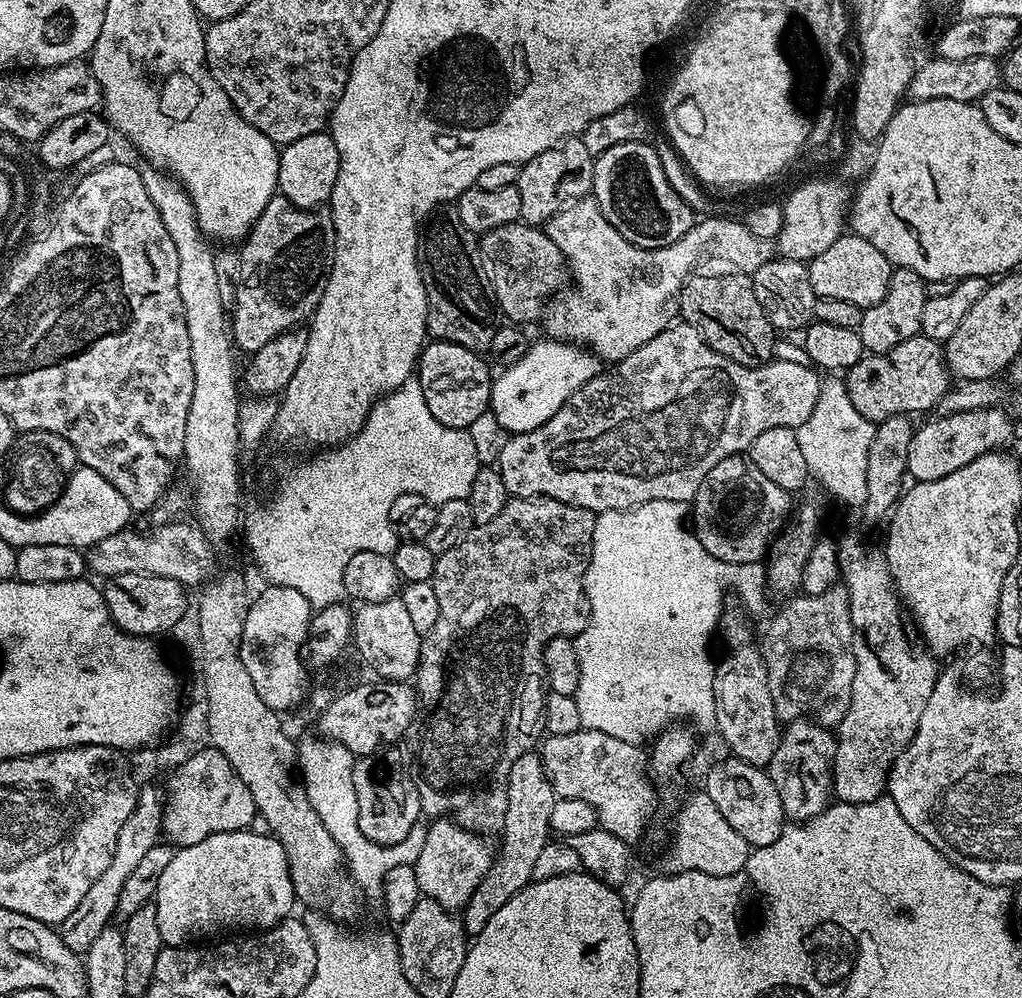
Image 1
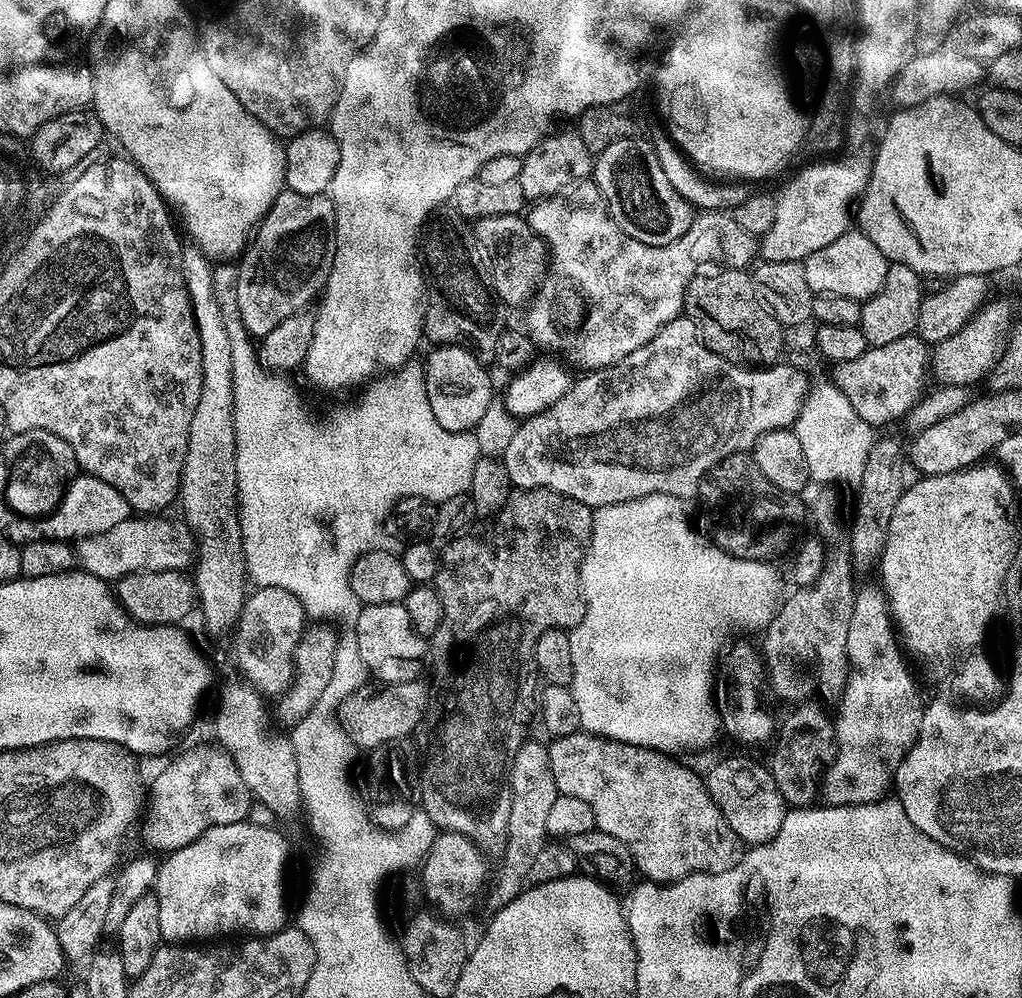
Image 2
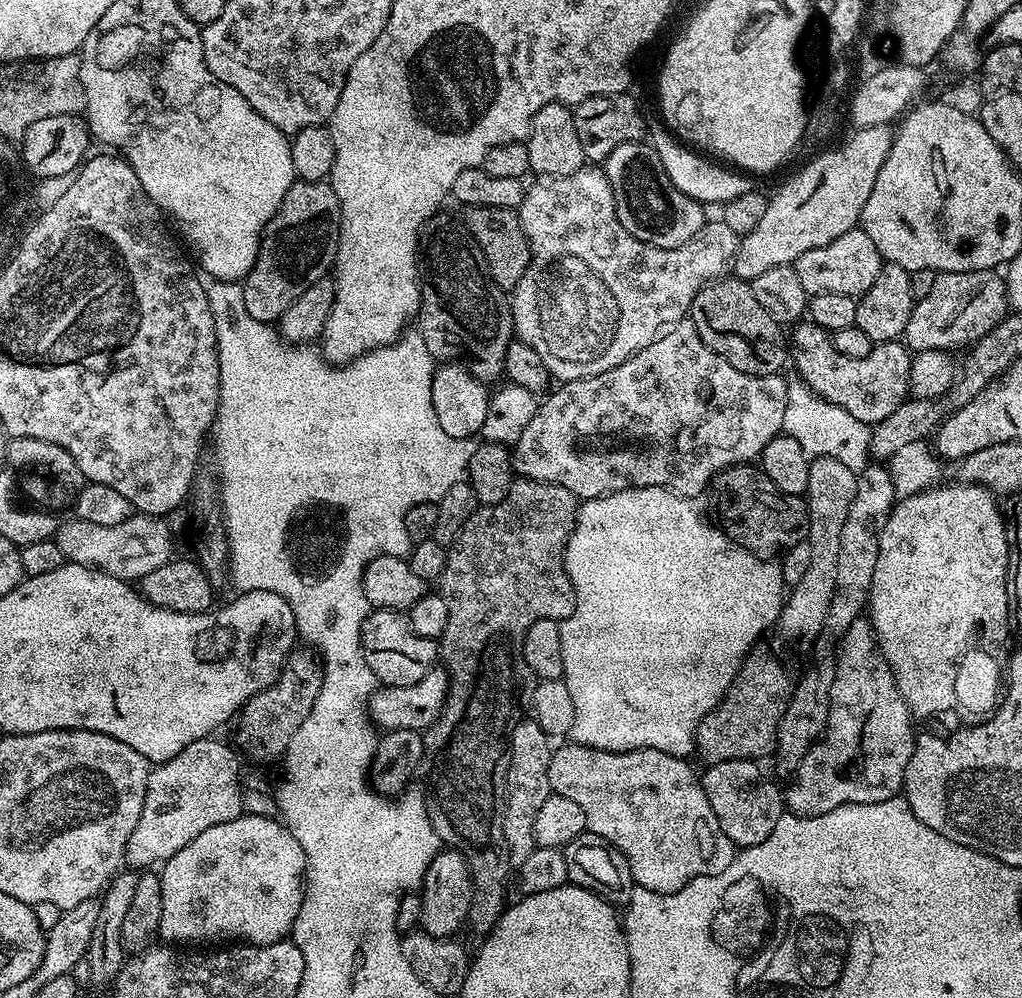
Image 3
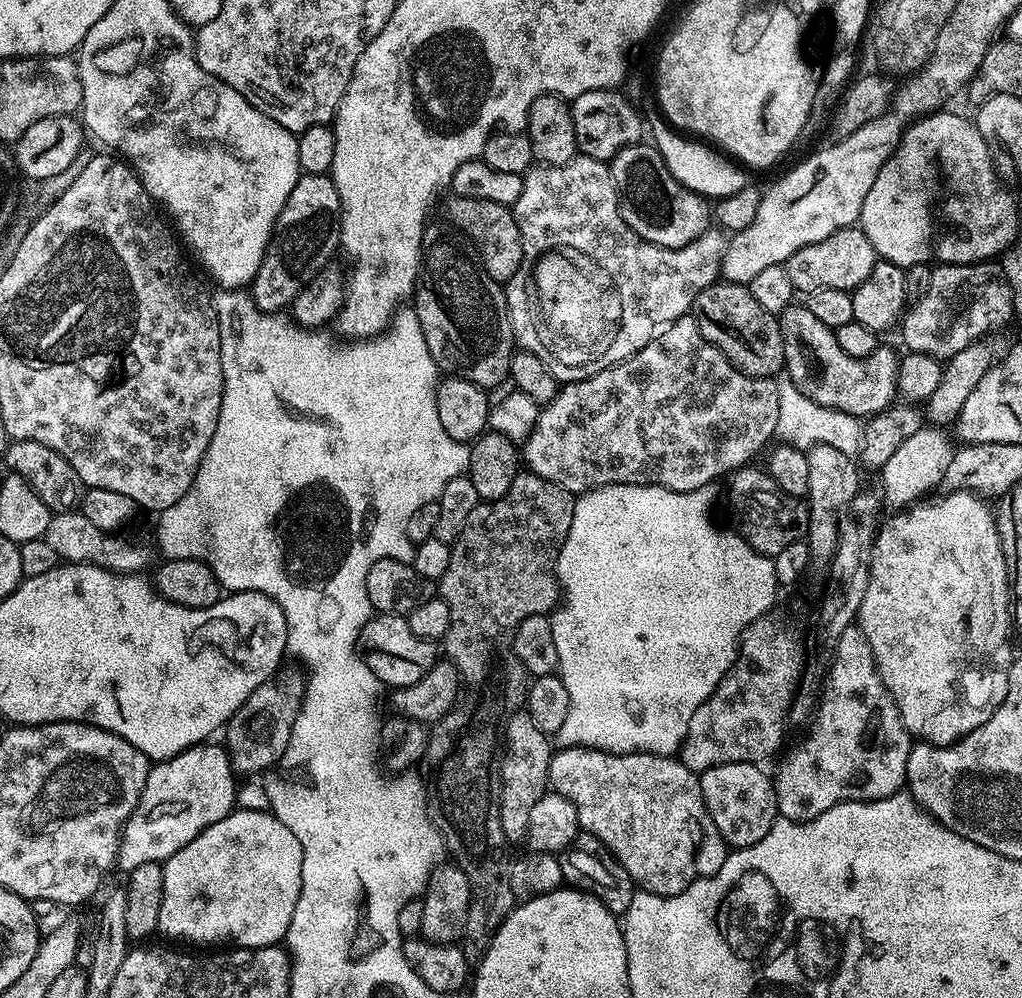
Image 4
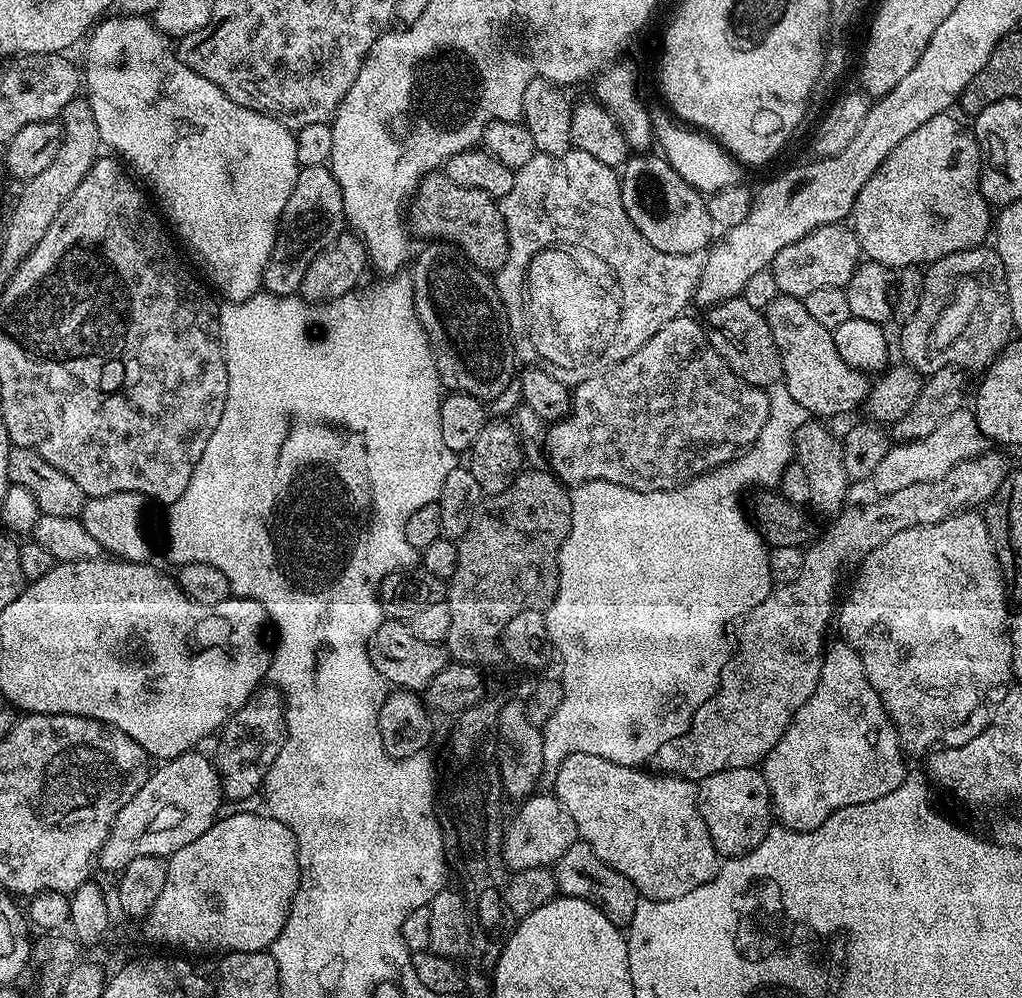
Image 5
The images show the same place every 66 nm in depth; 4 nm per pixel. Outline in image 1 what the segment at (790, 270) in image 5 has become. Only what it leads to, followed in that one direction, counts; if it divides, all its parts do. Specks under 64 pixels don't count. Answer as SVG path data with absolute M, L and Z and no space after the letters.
M841 234L834 242L822 250L813 260L807 261L810 284L817 296L843 298L845 302L854 302L859 308L869 308L886 296L886 286L890 286L893 265L866 238L855 234Z

